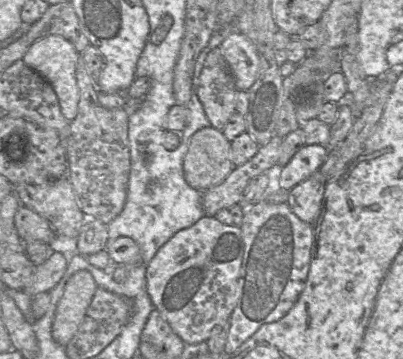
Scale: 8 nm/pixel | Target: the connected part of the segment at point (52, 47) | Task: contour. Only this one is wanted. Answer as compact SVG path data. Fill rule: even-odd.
M50 35L33 43L23 57L25 64L44 77L55 91L62 115L71 122L77 115L79 89L76 82L76 62L79 53L62 36Z

